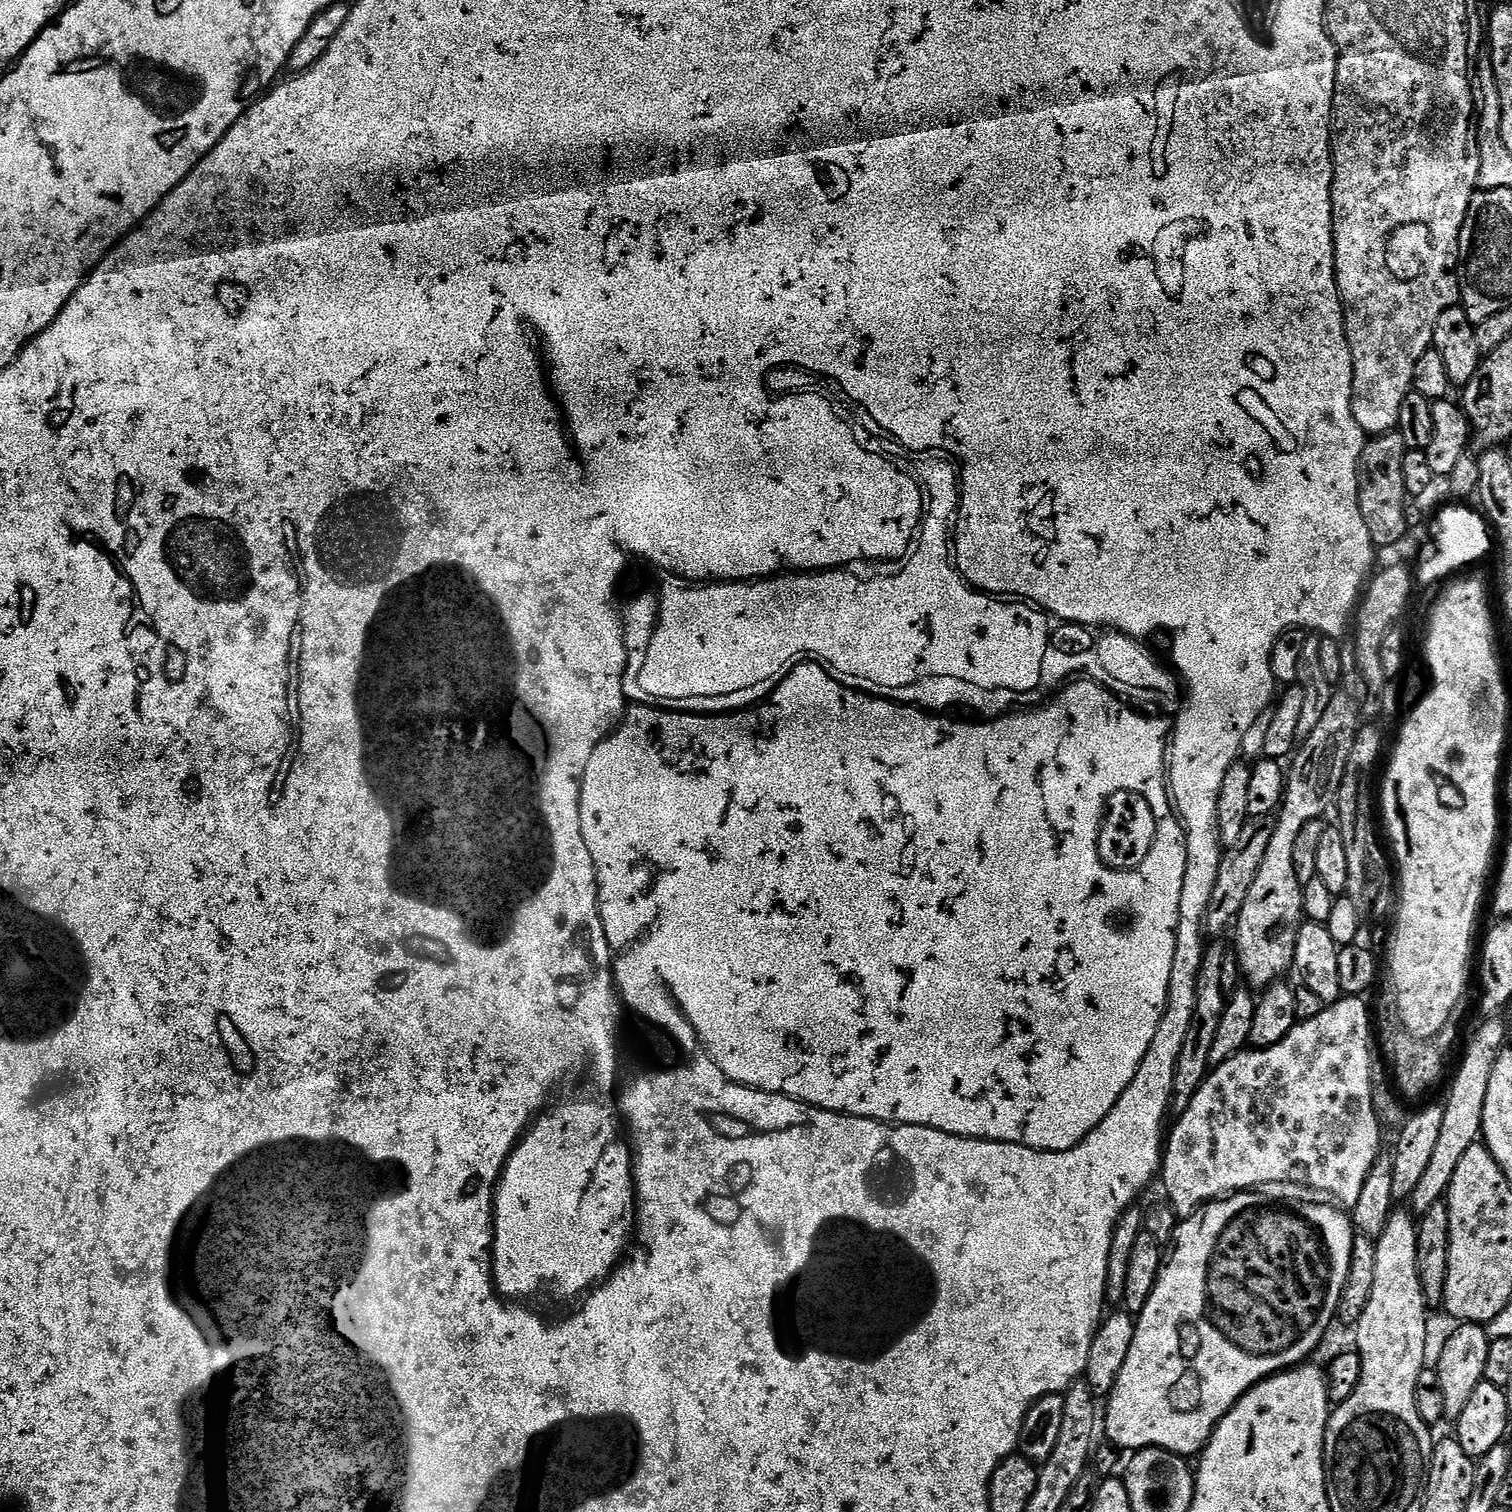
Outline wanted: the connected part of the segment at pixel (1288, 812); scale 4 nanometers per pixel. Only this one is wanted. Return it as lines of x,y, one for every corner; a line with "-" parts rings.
1333,691
1326,714
1322,714
1318,726
1310,730
1291,757
1292,768
1290,764
1286,772
1284,801
1280,803
1278,819
1272,825
1270,846
1266,846
1266,854
1262,854
1258,878
1254,878
1254,886
1250,886
1250,894
1246,894
1246,906
1242,906
1234,925
1237,948
1234,955
1240,962
1243,979
1249,980
1253,989
1263,990
1283,981
1287,977
1284,975
1293,967
1298,930
1306,923
1304,884
1295,873
1294,846
1302,828
1326,817
1328,807
1337,803
1346,762
1350,750
1354,750
1356,734
1362,724
1361,701
1361,697
1352,692

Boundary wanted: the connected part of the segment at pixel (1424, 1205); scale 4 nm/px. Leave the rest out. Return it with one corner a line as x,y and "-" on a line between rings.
1487,1017
1473,1034
1464,1054
1462,1064
1450,1090
1450,1096
1445,1099
1441,1136
1433,1151
1433,1159
1425,1171
1425,1177
1418,1182
1418,1187
1410,1198
1411,1209
1417,1215
1423,1215
1434,1203
1443,1200
1452,1184
1455,1167
1459,1159
1477,1143
1483,1133
1486,1090
1490,1086
1490,1075
1506,1044
1506,1026
1503,1017

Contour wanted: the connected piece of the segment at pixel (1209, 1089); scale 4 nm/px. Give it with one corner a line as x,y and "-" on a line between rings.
1345,995
1334,1004
1324,1006
1317,1017
1297,1022
1278,1042
1269,1048
1252,1048
1234,1054
1226,1062
1215,1065
1209,1071
1200,1089
1194,1094
1189,1108
1178,1116
1177,1124
1171,1125
1166,1136
1164,1154
1162,1157
1162,1180
1164,1176
1164,1192
1172,1203
1172,1208
1177,1212
1177,1217
1187,1218
1193,1216
1205,1204
1211,1204
1223,1200
1225,1196
1234,1196
1237,1192
1251,1192
1261,1190
1267,1184
1288,1184
1293,1180
1296,1184
1305,1184
1316,1192
1321,1192
1321,1197
1331,1198
1337,1205
1352,1210
1362,1193
1363,1184
1366,1182
1370,1170
1381,1158
1380,1134
1382,1127
1376,1117
1376,1105
1374,1103
1374,1059
1372,1060
1372,1048
1368,1043
1373,1043
1374,1028
1372,1032
1372,1020
1368,1017
1367,999
1360,996

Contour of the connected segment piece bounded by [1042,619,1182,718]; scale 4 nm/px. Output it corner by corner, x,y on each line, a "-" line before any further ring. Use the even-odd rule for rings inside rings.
1064,619
1062,634
1056,636
1056,646
1046,646
1046,652
1042,652
1042,662
1056,674
1070,674
1074,692
1086,689
1087,685
1096,687
1114,697
1114,702
1123,705
1129,712
1145,718
1155,714
1162,706
1169,713
1175,714
1182,707
1181,685
1177,677
1167,667
1164,669
1147,650
1141,641
1123,636
1113,629
1095,623

